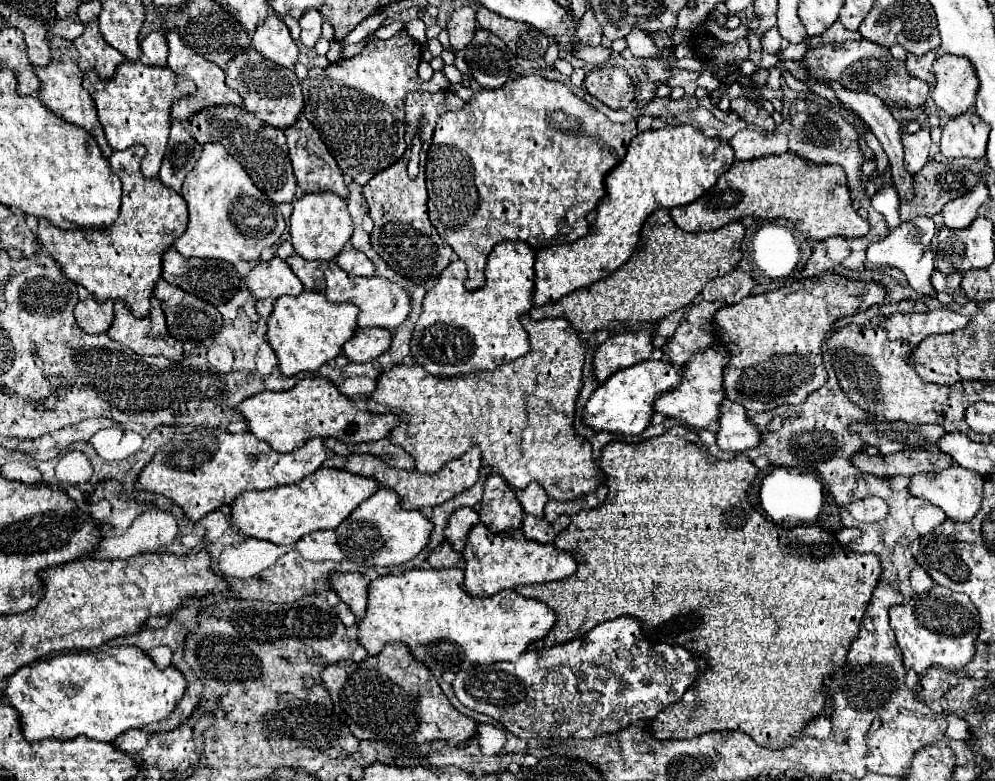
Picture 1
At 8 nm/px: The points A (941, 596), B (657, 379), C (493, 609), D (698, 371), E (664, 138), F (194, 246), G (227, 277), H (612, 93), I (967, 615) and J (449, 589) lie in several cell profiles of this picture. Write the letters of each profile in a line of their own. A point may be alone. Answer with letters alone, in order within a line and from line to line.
A I
B
C J
D
E
F
G
H

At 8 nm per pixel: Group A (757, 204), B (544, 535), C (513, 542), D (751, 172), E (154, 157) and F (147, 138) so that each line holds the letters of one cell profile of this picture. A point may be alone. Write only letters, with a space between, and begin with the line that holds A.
A D
B
C
E F

